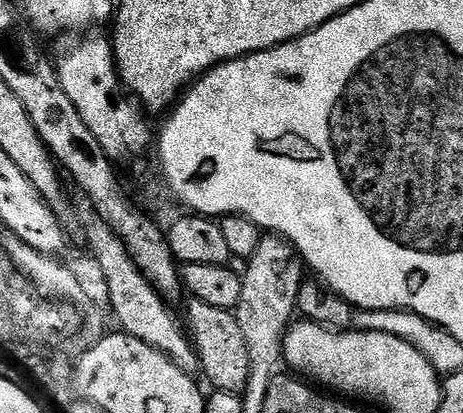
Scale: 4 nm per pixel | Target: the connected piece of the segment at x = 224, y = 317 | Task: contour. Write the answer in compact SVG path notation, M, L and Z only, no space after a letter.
M195 299L187 303L189 305L186 332L196 351L199 372L204 372L204 377L213 385L213 390L243 394L247 379L250 378L250 354L235 312L222 307L210 307L210 303L202 303Z

